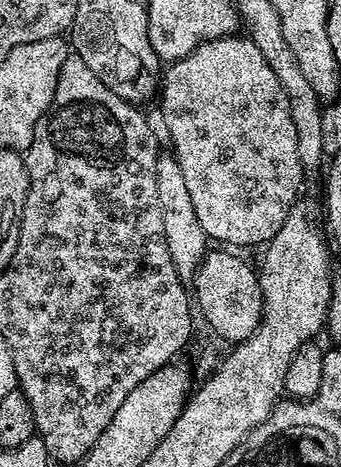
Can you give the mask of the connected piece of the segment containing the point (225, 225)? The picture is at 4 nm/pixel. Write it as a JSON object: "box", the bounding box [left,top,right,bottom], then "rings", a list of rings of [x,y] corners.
{"box":[160,33,304,249],"rings":[[[235,33],[199,43],[191,55],[177,59],[165,70],[166,79],[164,75],[160,83],[160,119],[168,125],[168,133],[172,133],[172,154],[180,165],[180,173],[184,173],[204,233],[234,249],[269,243],[298,202],[304,174],[290,102],[276,73],[272,73],[272,65],[268,65],[264,53],[251,39]]]}

